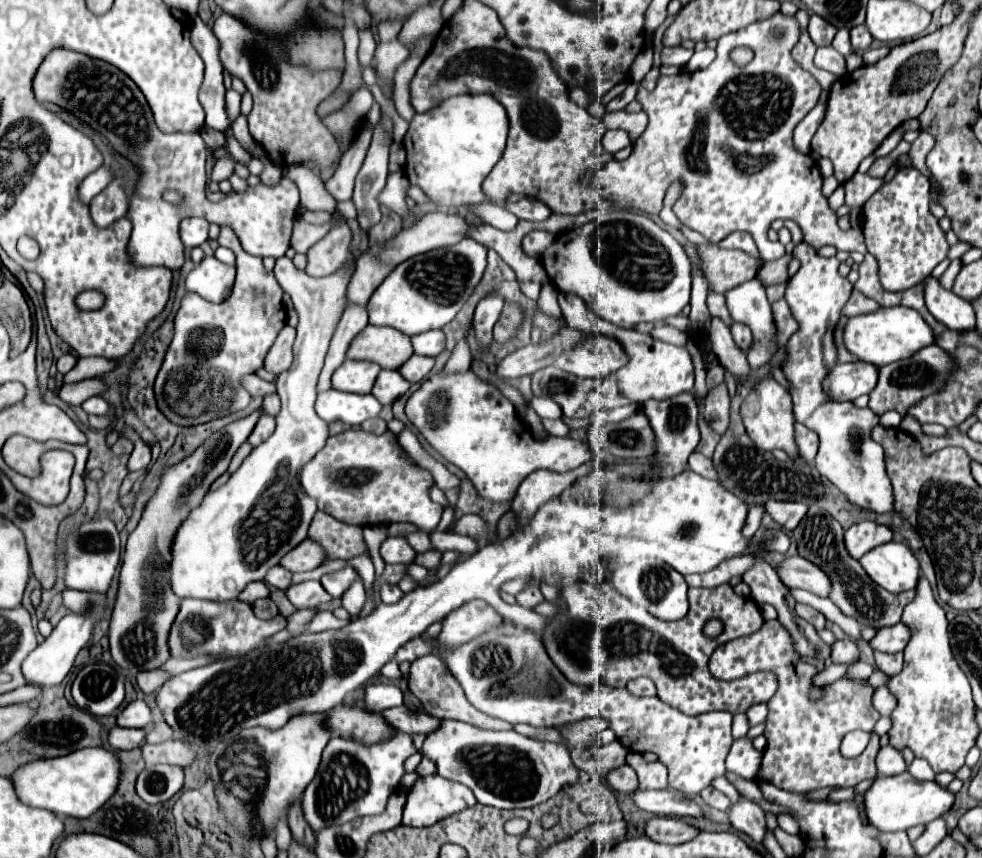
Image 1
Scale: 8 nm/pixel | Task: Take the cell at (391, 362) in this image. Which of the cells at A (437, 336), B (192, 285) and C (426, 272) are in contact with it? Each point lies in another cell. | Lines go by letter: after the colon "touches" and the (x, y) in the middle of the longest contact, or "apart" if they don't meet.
A: touches (412, 346)
B: apart
C: touches (393, 328)

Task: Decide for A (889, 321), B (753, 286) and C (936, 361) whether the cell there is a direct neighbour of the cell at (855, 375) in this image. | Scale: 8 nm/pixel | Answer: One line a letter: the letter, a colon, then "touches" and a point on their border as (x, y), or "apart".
A: touches (869, 362)
B: apart
C: touches (876, 382)

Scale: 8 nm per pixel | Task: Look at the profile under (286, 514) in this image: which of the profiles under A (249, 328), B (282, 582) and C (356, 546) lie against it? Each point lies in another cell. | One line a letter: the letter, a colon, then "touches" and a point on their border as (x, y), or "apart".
A: touches (277, 282)
B: touches (269, 569)
C: touches (310, 524)

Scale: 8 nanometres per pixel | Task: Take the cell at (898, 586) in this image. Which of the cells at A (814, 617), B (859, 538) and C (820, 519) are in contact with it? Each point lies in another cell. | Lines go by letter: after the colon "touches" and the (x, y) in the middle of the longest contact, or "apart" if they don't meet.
A: apart
B: touches (875, 547)
C: touches (878, 584)

